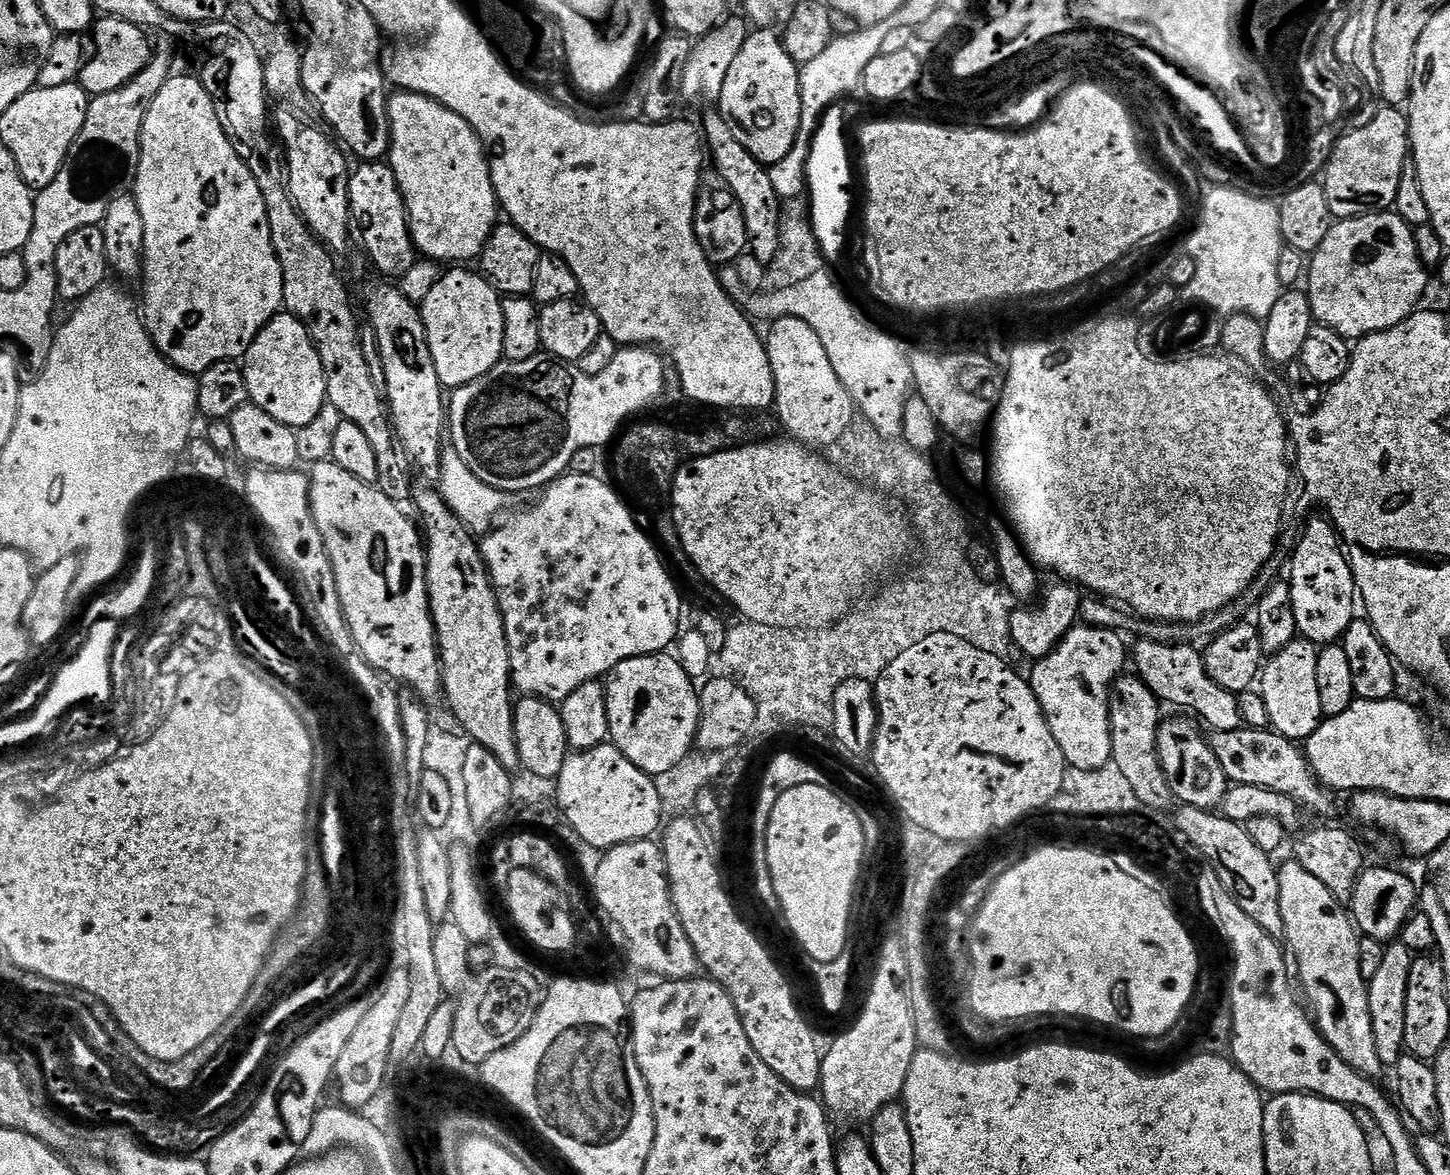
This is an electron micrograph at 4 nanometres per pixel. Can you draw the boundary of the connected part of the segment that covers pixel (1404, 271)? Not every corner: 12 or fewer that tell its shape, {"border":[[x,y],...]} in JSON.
{"border":[[1395,211],[1337,219],[1306,264],[1349,342],[1421,307],[1429,269]]}

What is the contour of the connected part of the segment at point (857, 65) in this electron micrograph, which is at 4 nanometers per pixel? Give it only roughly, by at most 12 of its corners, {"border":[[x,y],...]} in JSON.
{"border":[[897,15],[836,36],[801,65],[802,118],[769,167],[782,200],[802,196],[827,107],[856,89]]}

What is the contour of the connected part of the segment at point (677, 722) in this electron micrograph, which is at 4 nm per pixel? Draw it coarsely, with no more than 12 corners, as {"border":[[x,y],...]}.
{"border":[[672,654],[606,677],[608,735],[655,777],[693,751],[700,697]]}

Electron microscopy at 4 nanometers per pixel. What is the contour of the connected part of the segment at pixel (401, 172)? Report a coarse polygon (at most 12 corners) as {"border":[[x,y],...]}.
{"border":[[388,96],[387,163],[421,257],[475,261],[498,223],[484,141]]}

